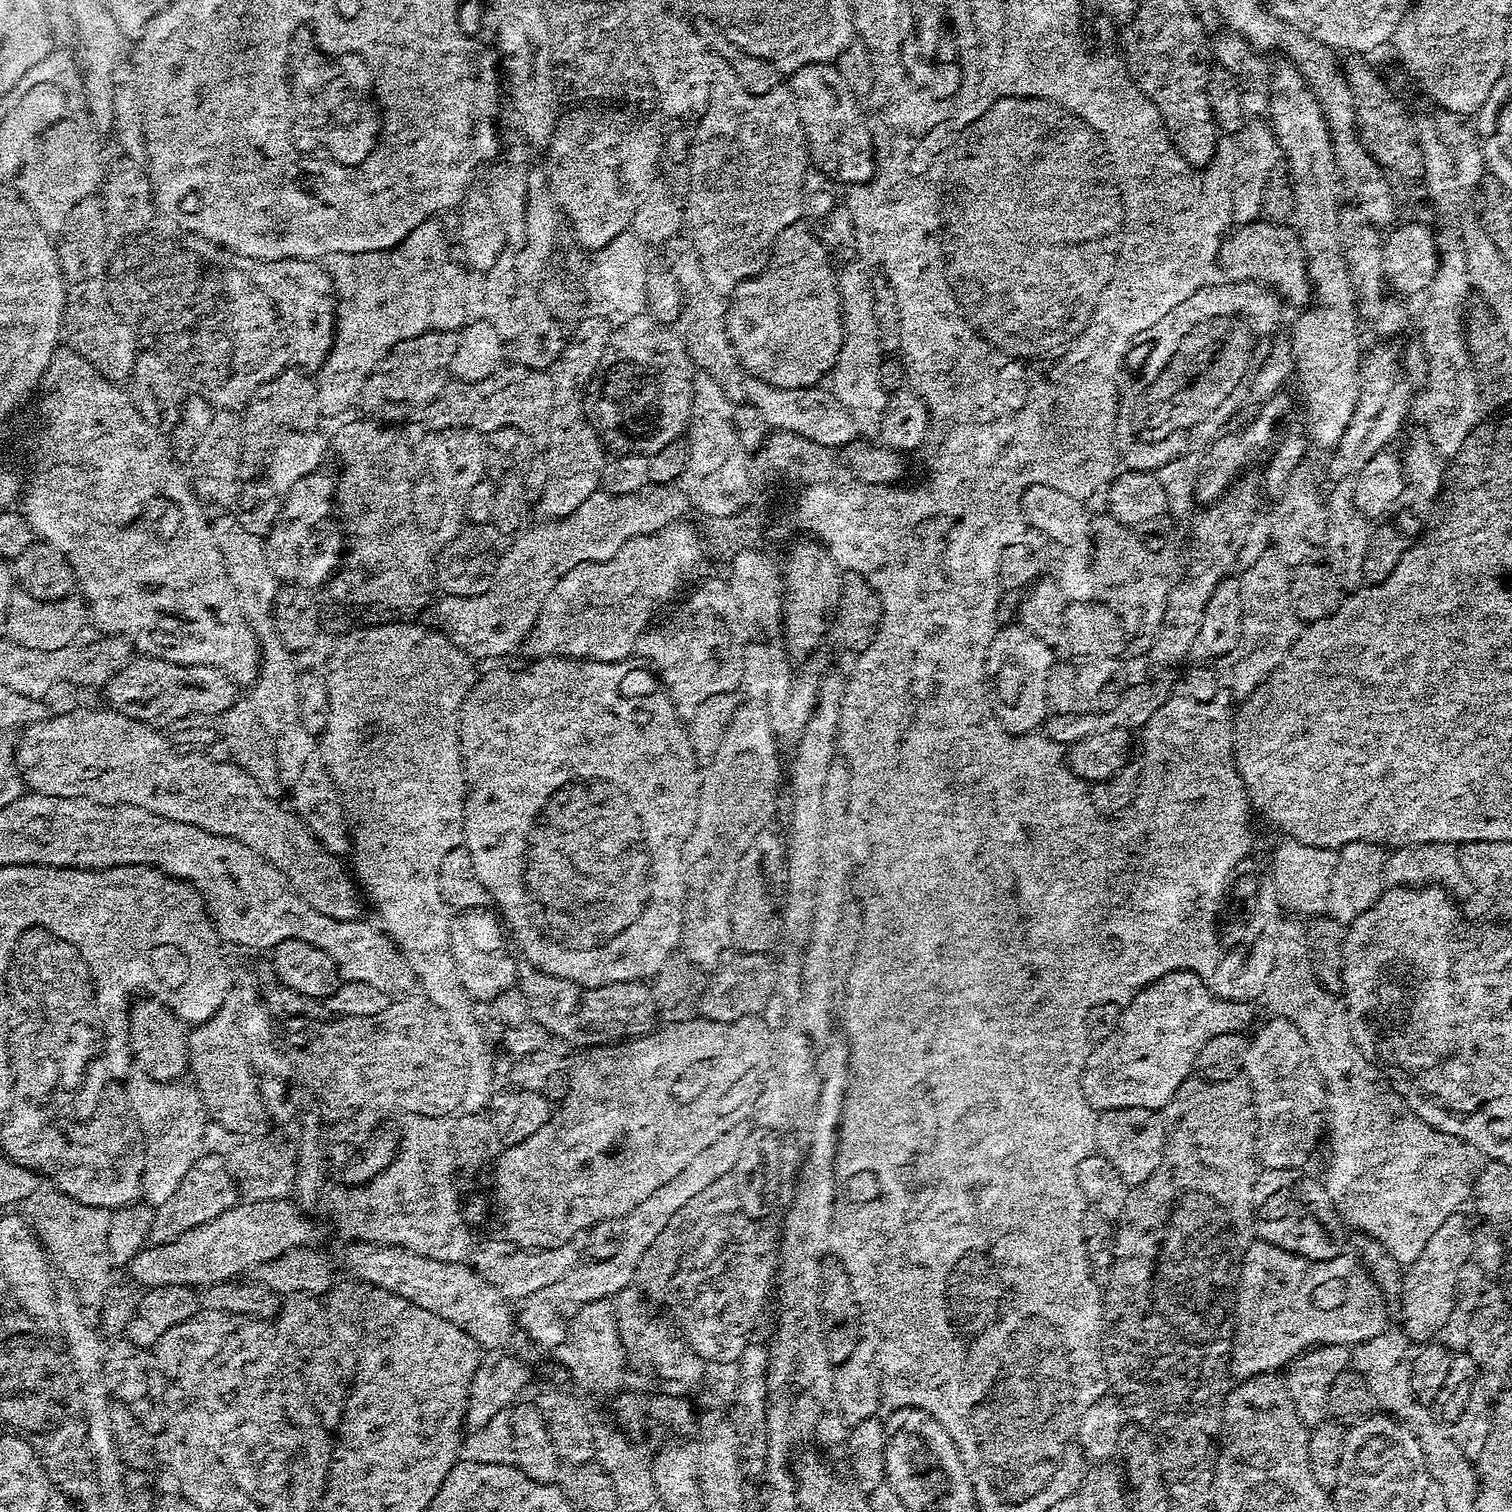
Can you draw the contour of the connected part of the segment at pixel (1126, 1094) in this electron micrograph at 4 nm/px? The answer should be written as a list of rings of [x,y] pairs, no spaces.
[[[1171,972],[1158,978],[1123,1009],[1115,1036],[1103,1041],[1093,1051],[1084,1067],[1086,1102],[1090,1102],[1090,1106],[1100,1112],[1119,1108],[1167,1109],[1176,1096],[1178,1086],[1182,1086],[1193,1075],[1196,1059],[1210,1038],[1218,1038],[1218,1034],[1227,1032],[1247,1033],[1256,1016],[1255,1006],[1255,1003],[1247,1000],[1224,1000],[1216,996],[1209,981],[1193,972]]]

